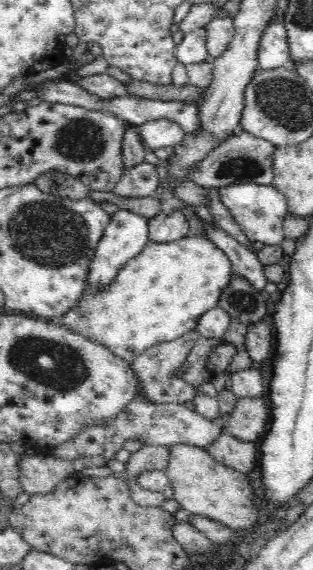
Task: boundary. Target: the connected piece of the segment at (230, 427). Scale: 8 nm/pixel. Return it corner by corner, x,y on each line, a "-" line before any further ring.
238,397
236,407
230,415
218,413
214,423
222,429
222,433
228,433
230,437
242,441
242,443
256,443
266,427
266,419
270,413
266,413
264,397

